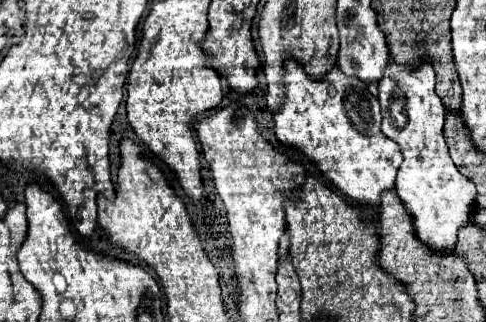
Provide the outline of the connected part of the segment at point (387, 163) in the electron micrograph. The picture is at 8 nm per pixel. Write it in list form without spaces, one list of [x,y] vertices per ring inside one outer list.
[[[289,57],[283,61],[283,81],[283,101],[277,109],[271,109],[277,139],[285,145],[299,147],[311,161],[317,163],[319,171],[329,181],[333,181],[333,185],[345,195],[357,199],[359,203],[379,205],[381,191],[395,187],[395,175],[403,157],[401,147],[381,133],[381,111],[377,97],[369,93],[363,81],[357,81],[355,77],[345,77],[339,65],[335,65],[323,79],[311,79],[299,61]]]

